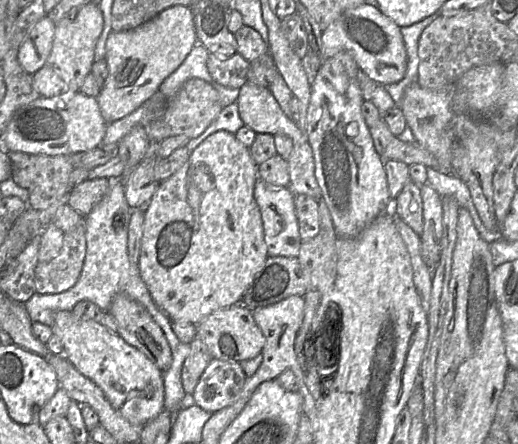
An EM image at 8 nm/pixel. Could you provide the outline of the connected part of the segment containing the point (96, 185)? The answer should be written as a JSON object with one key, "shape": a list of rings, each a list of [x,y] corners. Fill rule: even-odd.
{"shape":[[[108,178],[86,179],[72,190],[68,204],[83,216],[87,216],[103,199],[108,189]]]}

